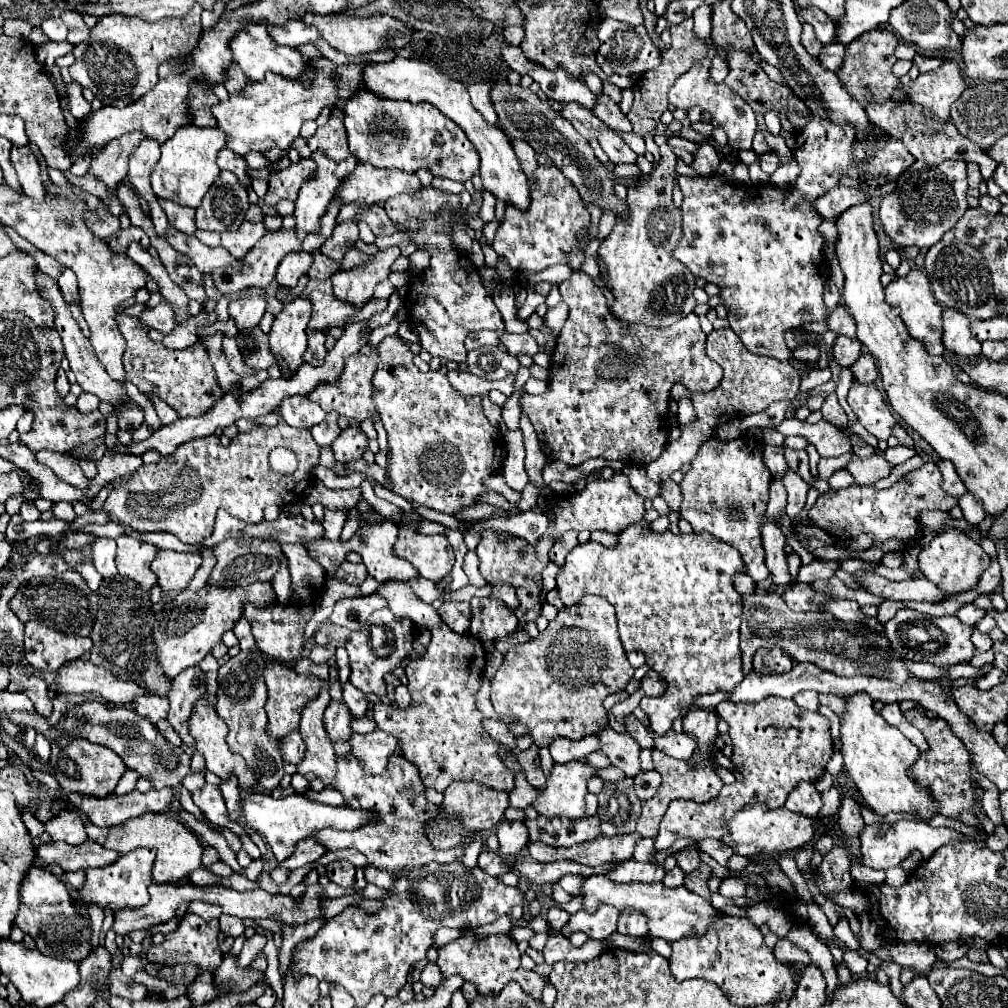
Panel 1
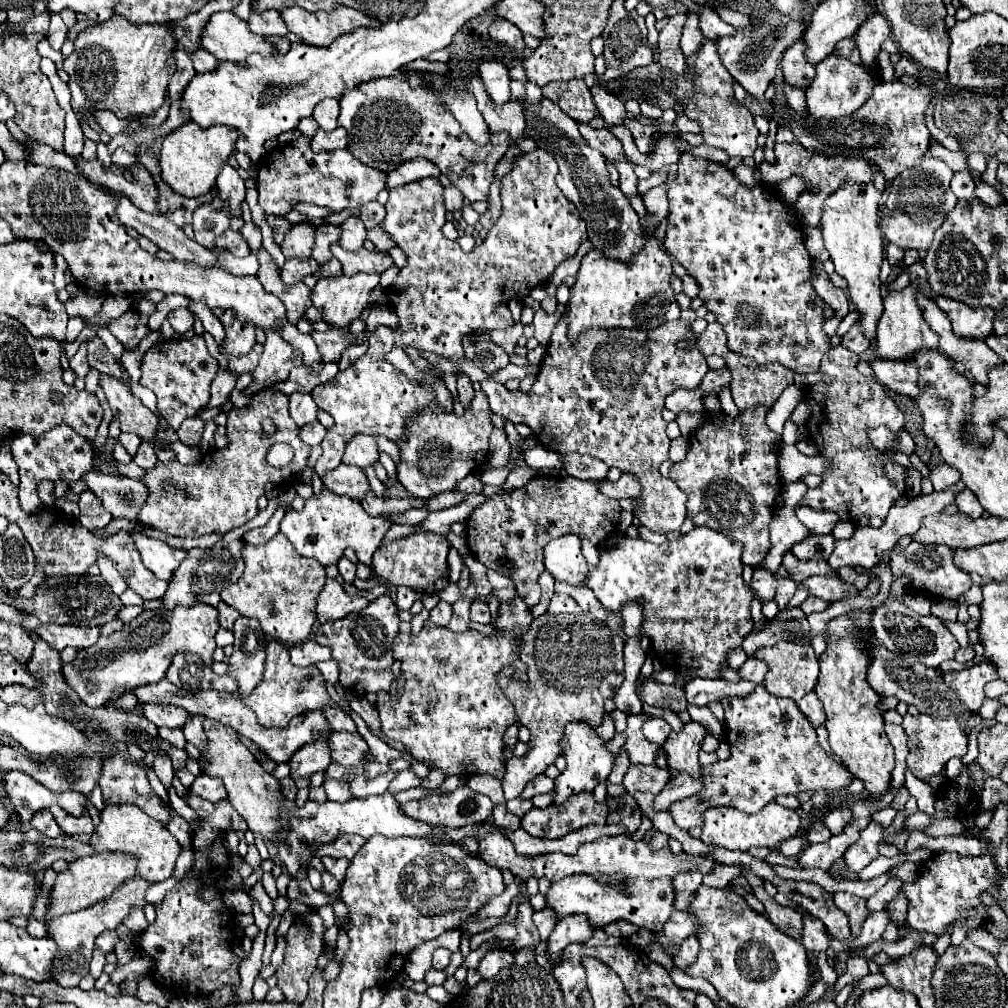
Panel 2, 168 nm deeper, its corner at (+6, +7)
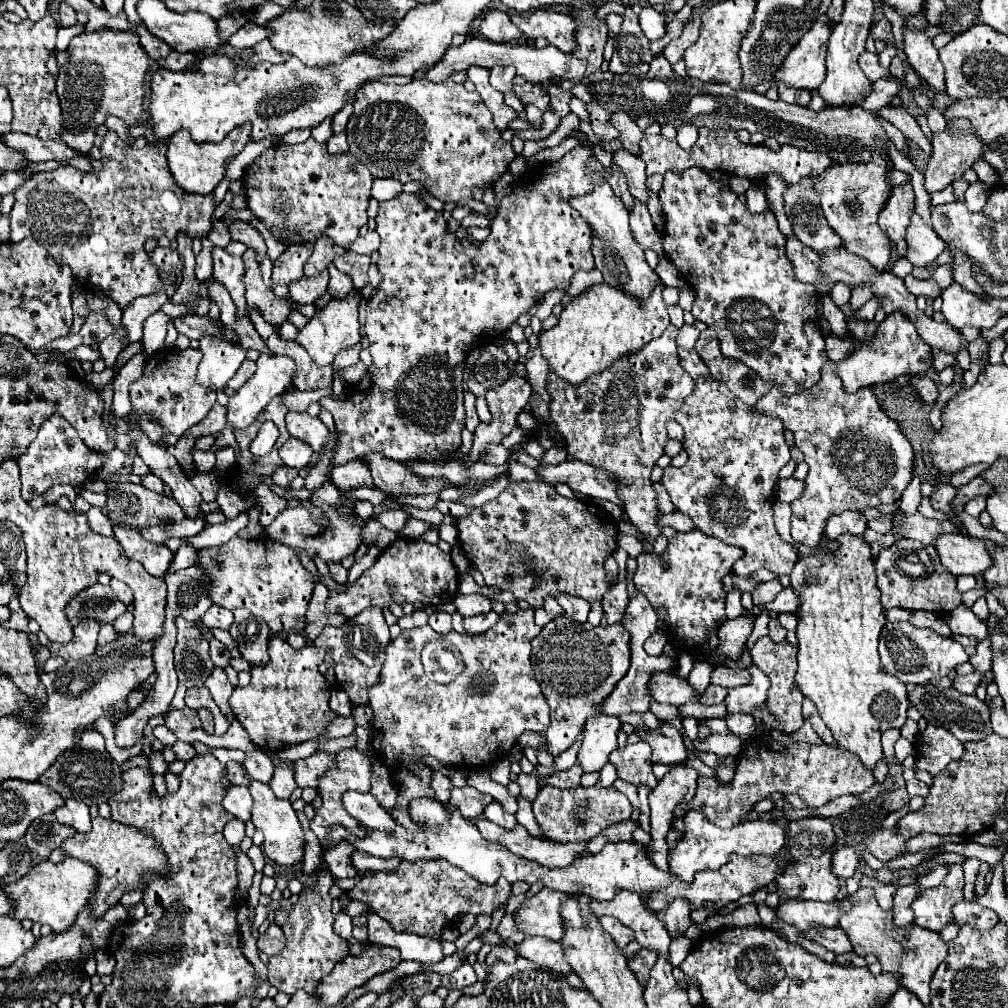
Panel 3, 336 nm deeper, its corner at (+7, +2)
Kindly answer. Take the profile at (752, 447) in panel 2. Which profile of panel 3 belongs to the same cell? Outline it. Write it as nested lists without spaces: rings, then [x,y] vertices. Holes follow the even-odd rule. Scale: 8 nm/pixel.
[[[679,347],[679,359],[695,381],[693,393],[675,413],[675,421],[685,431],[689,459],[683,467],[665,467],[663,487],[675,509],[691,517],[695,529],[743,549],[743,557],[733,569],[735,575],[751,575],[761,567],[771,569],[777,577],[789,575],[797,553],[779,537],[773,521],[777,475],[791,459],[783,437],[783,423],[739,401],[725,383],[711,377],[695,349]]]

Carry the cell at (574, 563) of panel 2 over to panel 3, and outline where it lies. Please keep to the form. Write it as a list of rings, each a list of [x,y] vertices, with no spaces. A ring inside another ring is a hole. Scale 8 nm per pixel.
[[[555,593],[557,603],[565,609],[565,613],[577,621],[587,621],[587,613],[589,613],[589,603],[583,601],[577,595],[569,595],[569,593]]]

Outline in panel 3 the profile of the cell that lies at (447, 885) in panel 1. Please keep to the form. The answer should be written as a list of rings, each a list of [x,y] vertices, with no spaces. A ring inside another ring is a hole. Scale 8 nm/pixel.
[[[417,859],[413,863],[401,861],[395,871],[375,871],[375,873],[359,875],[359,883],[353,889],[349,889],[347,895],[349,895],[349,899],[357,899],[357,901],[367,903],[397,933],[417,933],[417,935],[441,941],[443,929],[447,925],[451,925],[459,915],[463,915],[463,913],[473,913],[473,915],[493,913],[499,905],[503,905],[507,901],[509,891],[511,891],[511,883],[507,883],[503,879],[499,879],[495,887],[493,885],[489,887],[489,885],[483,885],[483,883],[475,881],[463,869],[451,865],[445,859]]]

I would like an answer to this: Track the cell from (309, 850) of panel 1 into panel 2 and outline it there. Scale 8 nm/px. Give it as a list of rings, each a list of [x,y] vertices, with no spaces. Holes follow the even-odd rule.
[[[342,834],[342,836],[338,836],[336,842],[322,846],[320,856],[334,856],[334,858],[352,860],[356,856],[356,852],[360,850],[360,846],[364,846],[364,844],[366,844],[366,840],[356,834]]]

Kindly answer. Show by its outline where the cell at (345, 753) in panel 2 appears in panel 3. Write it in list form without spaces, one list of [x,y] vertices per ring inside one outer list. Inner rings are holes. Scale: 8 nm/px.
[[[317,751],[307,759],[295,761],[295,779],[299,787],[315,787],[323,773],[335,767],[335,755],[327,751]]]

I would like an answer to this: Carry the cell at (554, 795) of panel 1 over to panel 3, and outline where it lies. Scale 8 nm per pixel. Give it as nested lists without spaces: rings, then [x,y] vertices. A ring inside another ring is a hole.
[[[613,715],[591,717],[583,727],[583,741],[577,753],[577,763],[583,773],[601,771],[609,763],[609,753],[617,749],[617,731],[621,721]]]

